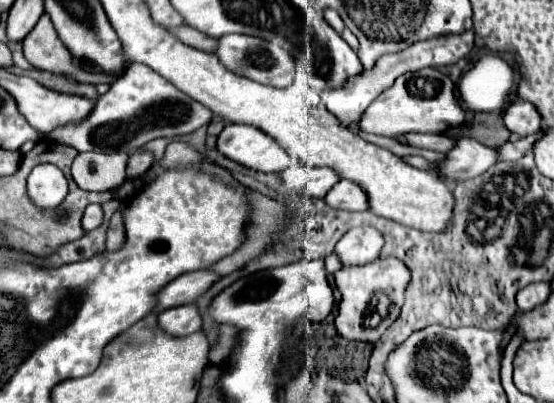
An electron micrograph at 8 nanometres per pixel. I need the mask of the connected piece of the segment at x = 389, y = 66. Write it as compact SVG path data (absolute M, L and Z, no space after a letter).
M473 30L459 34L459 36L441 36L441 38L431 38L425 42L417 42L401 52L395 54L385 54L381 56L375 66L371 70L363 70L357 76L351 76L345 80L345 86L335 88L335 90L323 90L321 92L321 100L325 104L325 108L335 114L341 122L345 124L353 124L359 120L361 112L383 92L387 90L397 76L405 74L405 72L413 72L413 70L421 70L421 68L429 68L429 66L447 66L447 64L455 64L459 62L463 56L467 56L467 52L473 48L473 40L475 34Z

